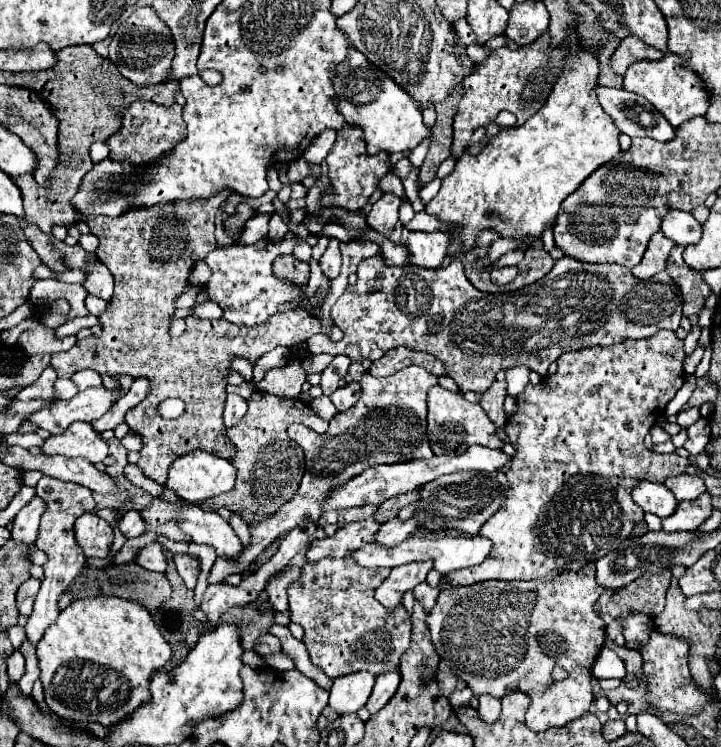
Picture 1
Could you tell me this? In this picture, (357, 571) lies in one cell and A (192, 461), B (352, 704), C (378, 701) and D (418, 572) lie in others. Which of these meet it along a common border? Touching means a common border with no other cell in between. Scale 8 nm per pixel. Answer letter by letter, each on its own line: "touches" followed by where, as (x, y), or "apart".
A: apart
B: touches (355, 672)
C: touches (388, 671)
D: touches (379, 601)

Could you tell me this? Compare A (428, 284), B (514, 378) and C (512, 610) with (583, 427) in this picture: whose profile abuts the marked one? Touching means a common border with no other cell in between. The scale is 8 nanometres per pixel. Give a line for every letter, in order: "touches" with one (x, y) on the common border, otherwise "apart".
A: touches (617, 343)
B: touches (522, 391)
C: touches (522, 578)

